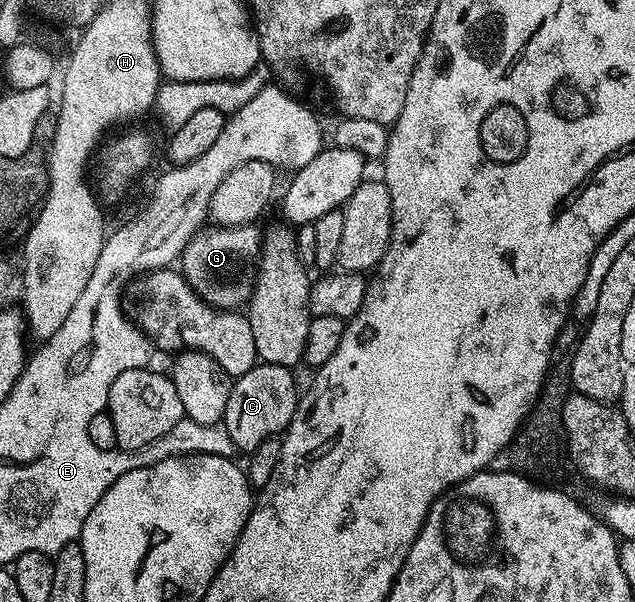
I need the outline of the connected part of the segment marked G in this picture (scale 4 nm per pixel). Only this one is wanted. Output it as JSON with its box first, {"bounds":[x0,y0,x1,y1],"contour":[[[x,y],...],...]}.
{"bounds":[182,225,262,311],"contour":[[[216,225],[213,228],[213,231],[201,230],[186,245],[182,256],[182,264],[184,263],[182,274],[196,294],[211,307],[221,311],[235,311],[243,308],[252,297],[250,268],[257,262],[260,253],[262,231],[256,225],[246,227]]]}

